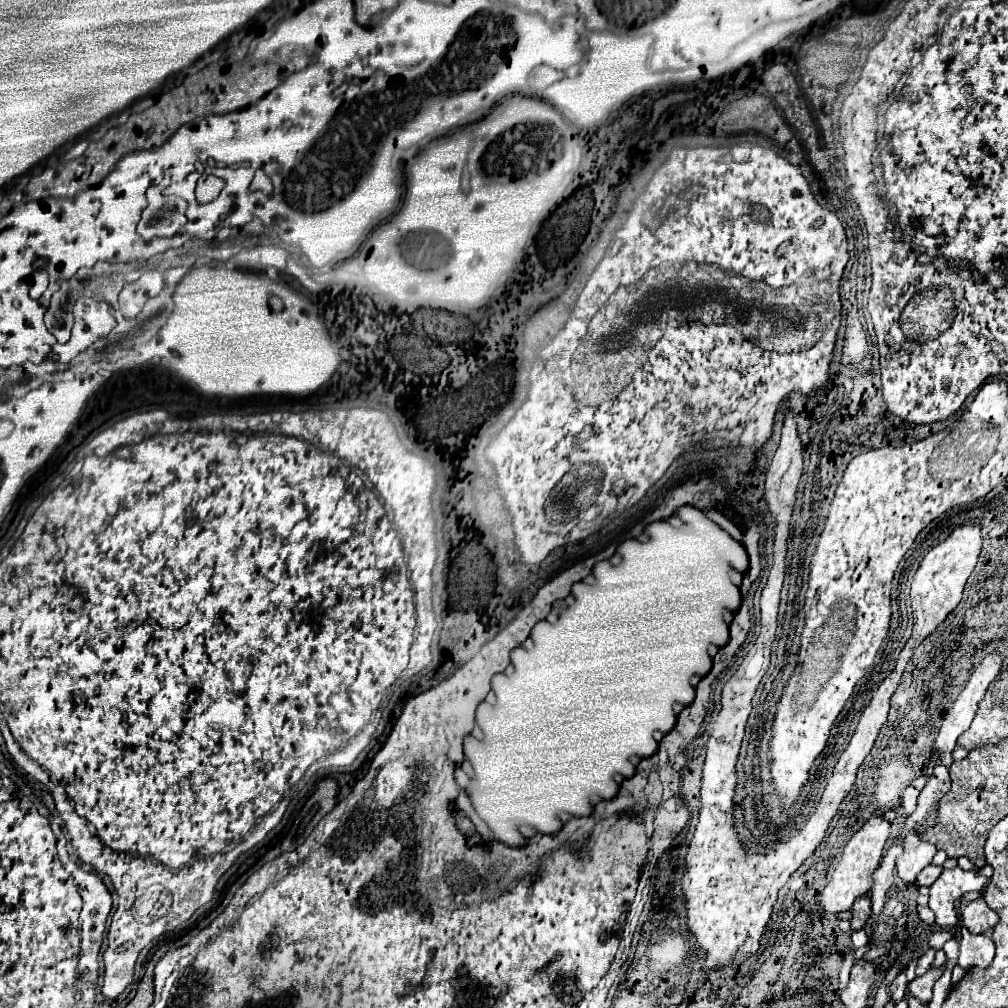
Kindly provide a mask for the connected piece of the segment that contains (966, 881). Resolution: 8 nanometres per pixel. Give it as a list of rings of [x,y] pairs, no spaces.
[[[960,867],[944,869],[944,873],[930,885],[928,907],[936,913],[936,923],[940,927],[956,927],[958,917],[954,911],[954,901],[968,891],[982,891],[988,879],[976,871],[964,871]]]

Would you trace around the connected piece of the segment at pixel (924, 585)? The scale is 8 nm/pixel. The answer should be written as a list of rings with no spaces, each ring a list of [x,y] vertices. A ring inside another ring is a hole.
[[[966,525],[966,527],[958,527],[954,529],[948,539],[944,539],[942,543],[938,543],[918,565],[912,583],[910,583],[910,607],[912,607],[912,617],[914,617],[914,627],[912,627],[912,637],[908,639],[904,651],[900,653],[900,663],[894,671],[894,677],[900,683],[900,677],[906,669],[906,663],[910,661],[914,647],[920,645],[924,641],[924,637],[928,637],[940,623],[944,623],[944,619],[956,609],[956,605],[962,599],[962,591],[964,591],[964,583],[970,577],[970,573],[976,567],[978,555],[980,555],[980,547],[982,547],[982,535],[980,535],[980,527],[976,525]]]

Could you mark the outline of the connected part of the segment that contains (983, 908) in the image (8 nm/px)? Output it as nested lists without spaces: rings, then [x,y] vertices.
[[[982,897],[976,901],[964,903],[960,911],[962,911],[962,925],[966,925],[972,933],[984,933],[986,929],[998,923],[996,911],[992,911]]]

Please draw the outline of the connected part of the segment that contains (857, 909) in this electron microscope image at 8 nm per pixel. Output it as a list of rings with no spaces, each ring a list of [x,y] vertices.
[[[862,895],[860,899],[856,899],[856,903],[854,903],[854,907],[852,907],[852,929],[854,929],[854,931],[858,931],[858,929],[864,927],[864,923],[866,923],[868,917],[872,915],[870,909],[872,909],[872,907],[870,907],[868,895]]]

